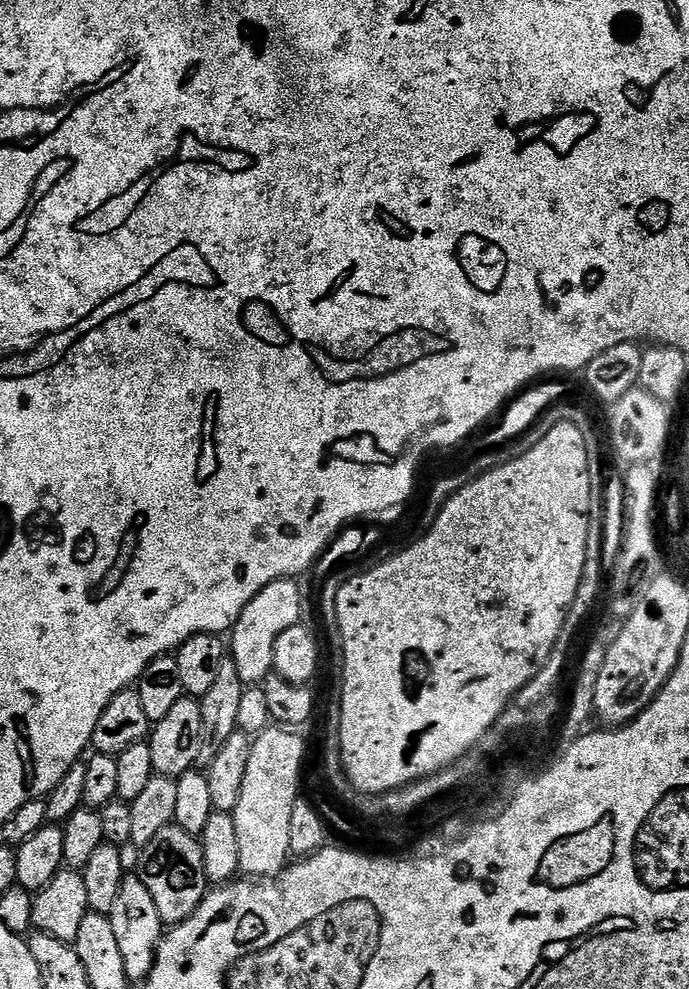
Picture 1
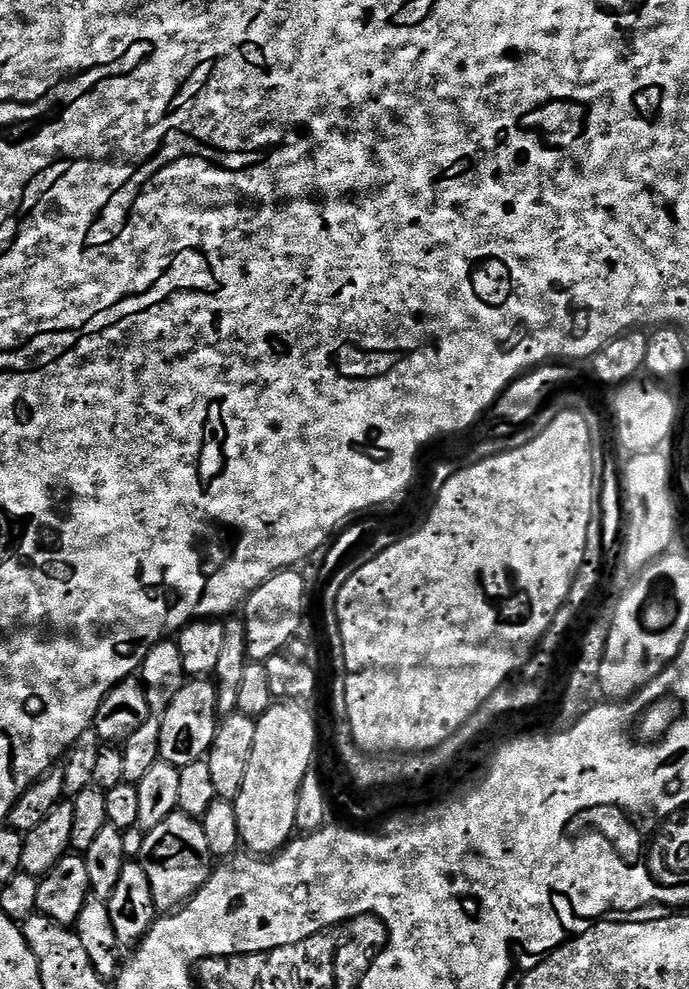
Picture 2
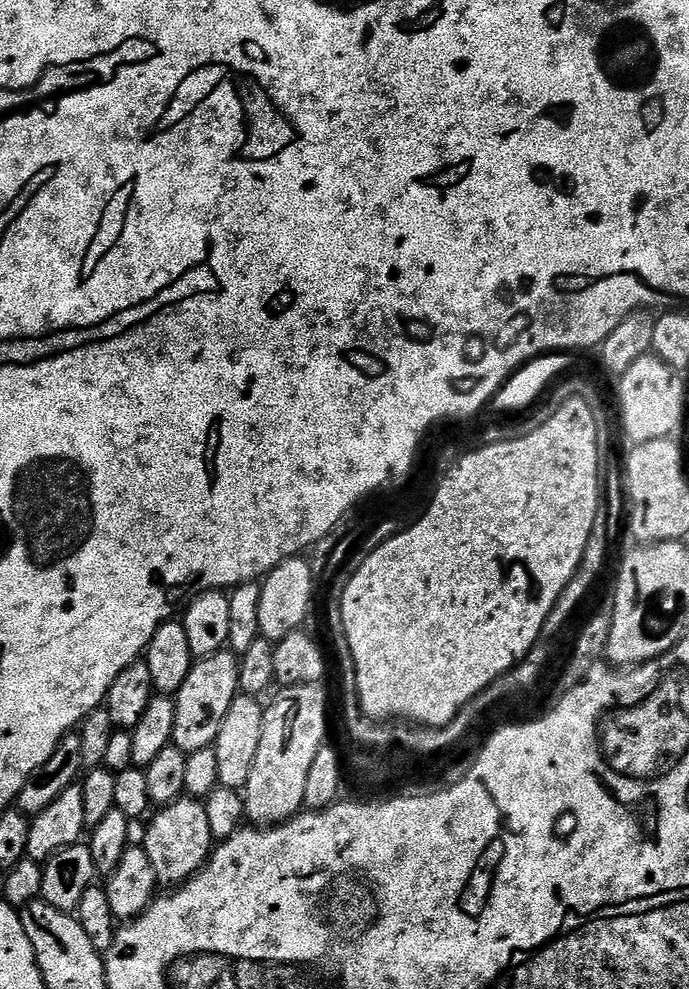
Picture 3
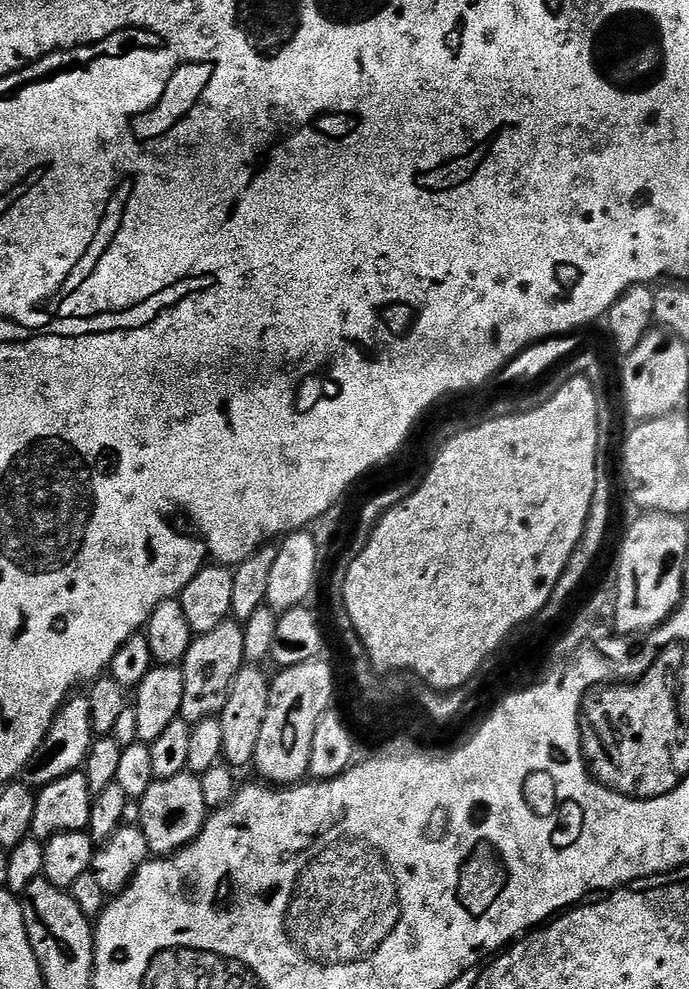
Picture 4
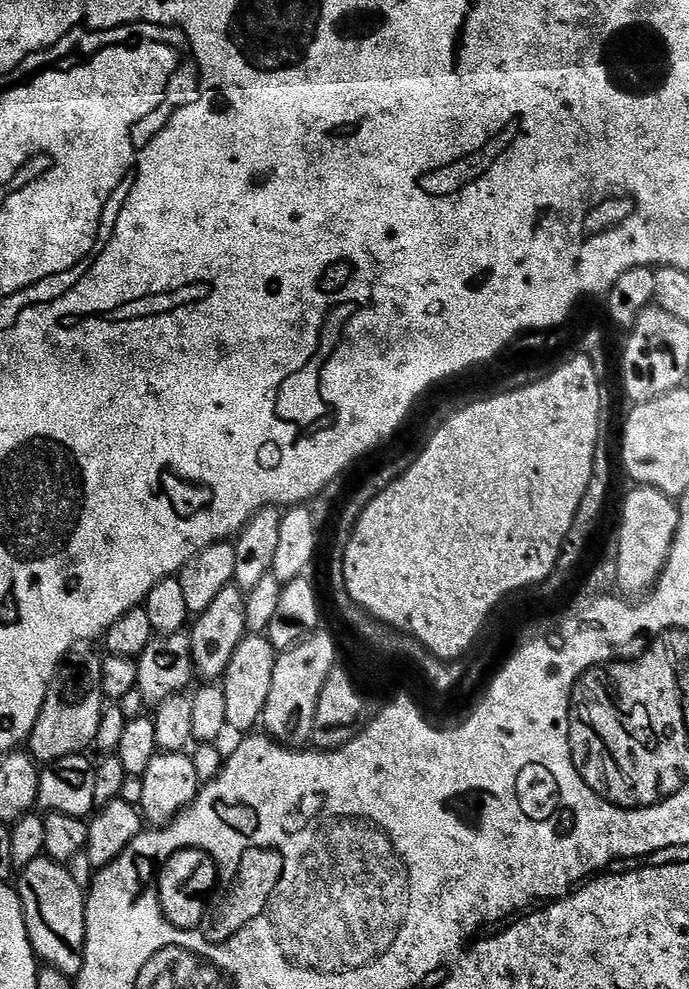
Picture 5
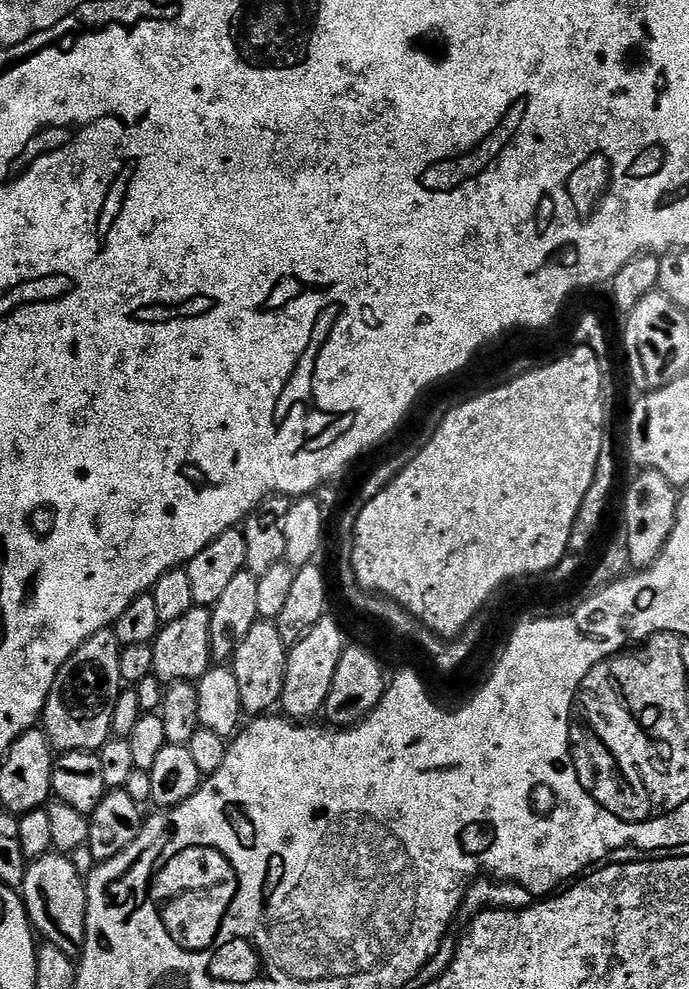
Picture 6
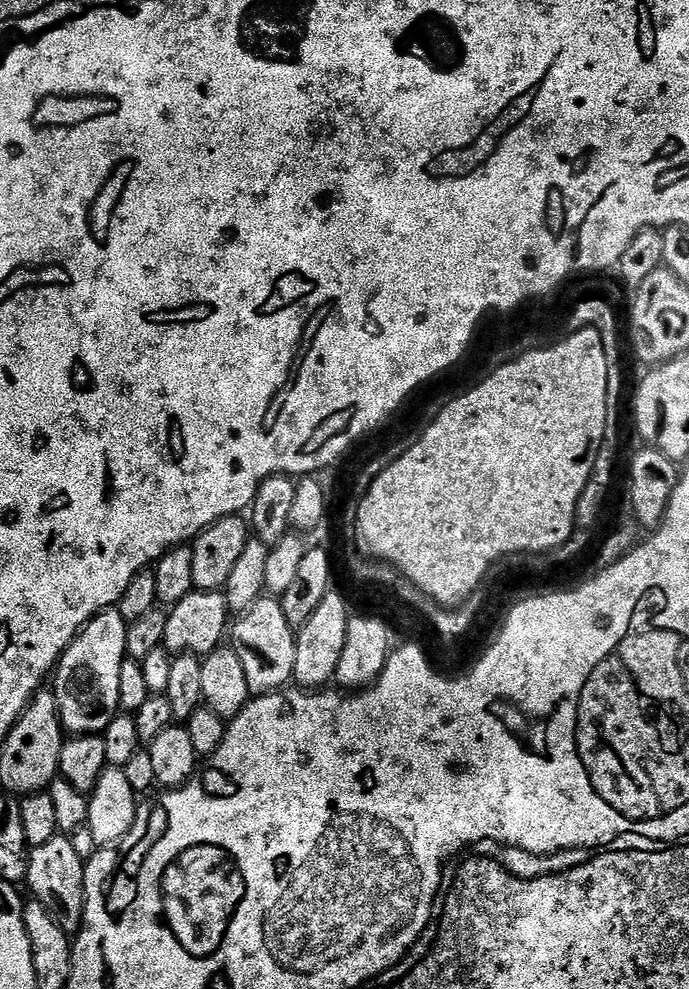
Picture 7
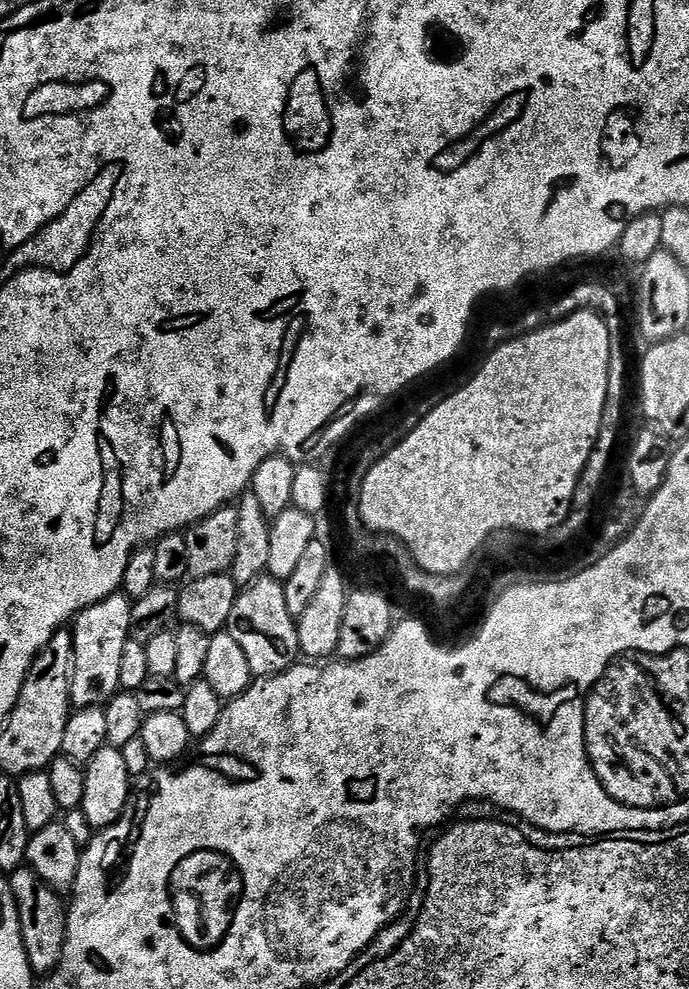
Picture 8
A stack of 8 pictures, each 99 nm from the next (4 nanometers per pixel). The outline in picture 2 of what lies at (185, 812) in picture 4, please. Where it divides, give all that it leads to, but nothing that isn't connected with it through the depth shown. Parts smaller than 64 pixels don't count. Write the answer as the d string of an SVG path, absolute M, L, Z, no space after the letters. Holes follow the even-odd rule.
M179 810L172 812L166 822L147 829L139 859L146 870L146 878L150 878L156 907L164 914L171 914L187 904L202 890L214 871L214 857L210 842L206 842L203 823Z

